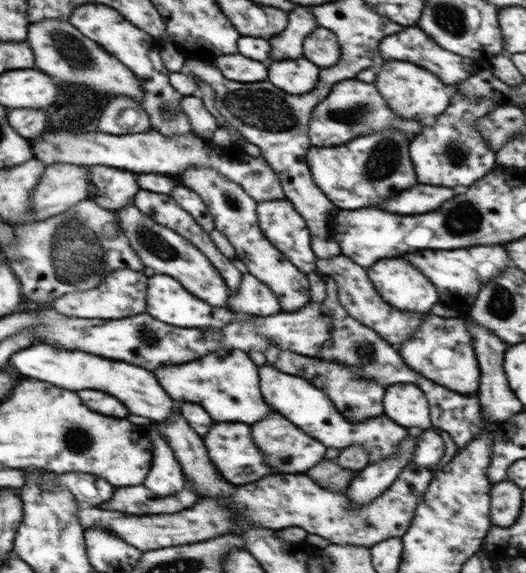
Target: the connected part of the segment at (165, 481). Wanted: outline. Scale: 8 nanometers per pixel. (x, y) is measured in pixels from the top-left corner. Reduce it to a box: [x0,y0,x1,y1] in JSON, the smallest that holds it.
[146,425,184,495]

